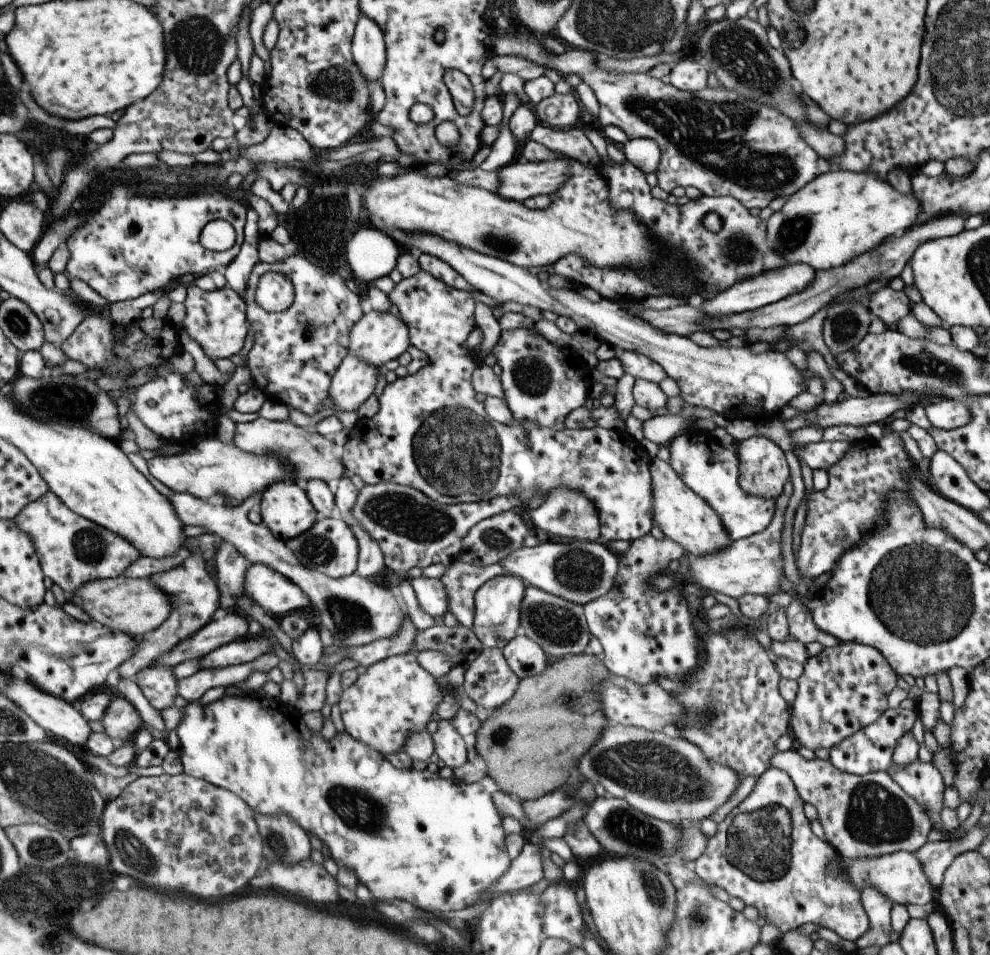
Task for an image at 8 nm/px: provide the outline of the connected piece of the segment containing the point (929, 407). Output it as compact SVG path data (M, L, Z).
M942 398L924 405L932 427L951 430L965 426L970 421L969 409L964 401Z

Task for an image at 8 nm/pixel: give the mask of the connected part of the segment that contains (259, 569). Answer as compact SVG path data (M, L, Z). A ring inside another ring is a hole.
M261 563L247 568L243 593L270 616L282 616L311 606L306 594L296 584Z

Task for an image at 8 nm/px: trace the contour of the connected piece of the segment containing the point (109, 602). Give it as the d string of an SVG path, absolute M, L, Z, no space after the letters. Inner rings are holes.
M123 575L87 583L82 589L77 589L74 595L67 596L66 602L76 604L89 613L94 623L137 639L164 625L171 612L166 592L153 584L150 578L132 579Z

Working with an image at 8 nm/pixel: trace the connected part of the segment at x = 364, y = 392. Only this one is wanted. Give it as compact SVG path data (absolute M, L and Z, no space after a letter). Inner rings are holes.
M349 353L331 381L329 398L334 402L334 409L357 412L357 408L374 394L379 368Z

